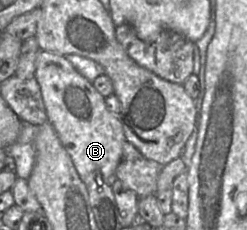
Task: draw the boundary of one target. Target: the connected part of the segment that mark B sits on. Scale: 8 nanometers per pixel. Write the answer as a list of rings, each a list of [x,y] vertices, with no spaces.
[[[40,49],[34,77],[41,89],[48,121],[70,155],[80,179],[86,186],[91,182],[112,186],[127,141],[120,116],[107,109],[105,97],[65,56]]]

